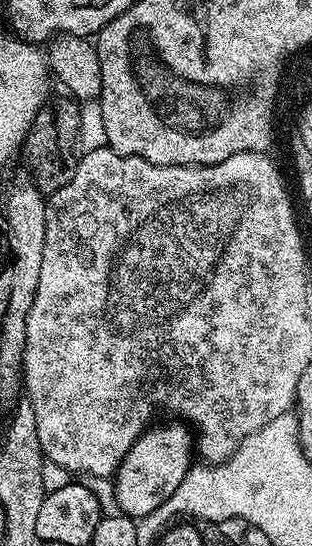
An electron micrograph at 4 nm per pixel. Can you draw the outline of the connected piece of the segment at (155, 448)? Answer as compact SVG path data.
M151 425L124 456L112 478L114 498L121 513L137 520L148 516L148 512L156 512L156 508L160 508L160 504L180 488L184 476L188 476L196 458L196 438L189 425L178 425L182 426Z

